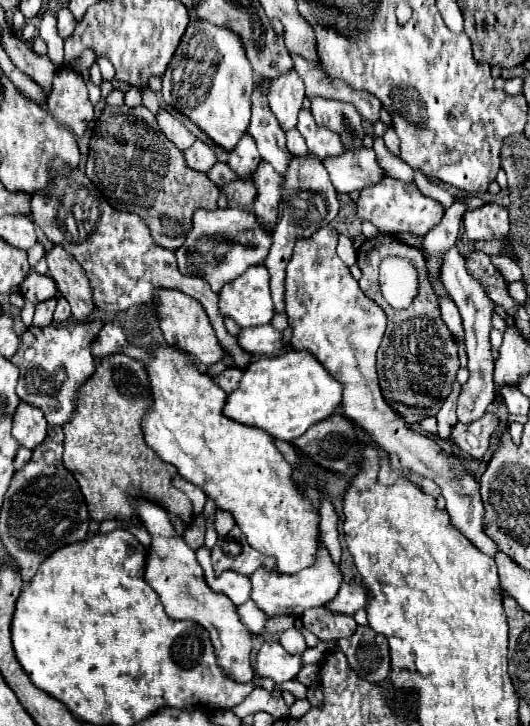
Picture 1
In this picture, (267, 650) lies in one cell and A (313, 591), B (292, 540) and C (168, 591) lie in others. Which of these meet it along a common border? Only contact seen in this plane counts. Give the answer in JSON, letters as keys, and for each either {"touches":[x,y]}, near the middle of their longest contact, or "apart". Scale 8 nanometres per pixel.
{"A":"apart","B":"apart","C":{"touches":[253,668]}}

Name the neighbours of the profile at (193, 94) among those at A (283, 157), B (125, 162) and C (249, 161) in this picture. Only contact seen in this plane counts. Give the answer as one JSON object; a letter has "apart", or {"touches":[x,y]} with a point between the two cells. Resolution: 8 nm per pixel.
{"A":{"touches":[251,103]},"B":"apart","C":{"touches":[237,141]}}

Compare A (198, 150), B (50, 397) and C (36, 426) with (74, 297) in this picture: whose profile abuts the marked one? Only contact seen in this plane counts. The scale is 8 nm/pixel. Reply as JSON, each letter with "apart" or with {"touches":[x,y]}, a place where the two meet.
{"A":"apart","B":{"touches":[80,320]},"C":"apart"}

